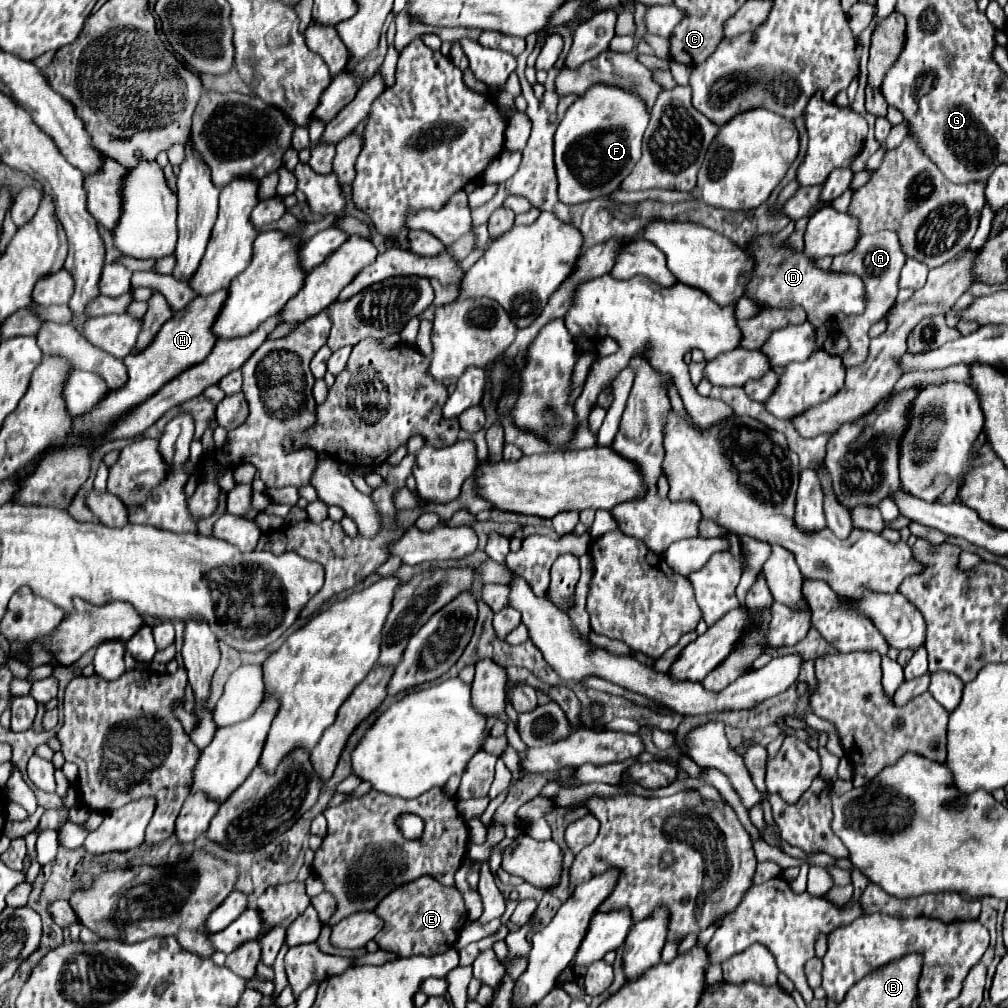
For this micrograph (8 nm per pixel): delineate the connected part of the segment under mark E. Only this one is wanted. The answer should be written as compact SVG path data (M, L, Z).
M422 876L414 880L414 884L396 888L382 900L382 904L378 904L374 912L384 920L384 930L378 932L374 942L380 950L394 952L400 958L408 958L414 954L436 956L438 952L446 952L446 948L452 948L456 944L466 922L462 894L456 888L438 884L438 880L430 876Z

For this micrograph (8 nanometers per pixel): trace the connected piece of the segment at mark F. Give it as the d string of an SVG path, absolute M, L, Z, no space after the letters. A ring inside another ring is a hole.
M596 84L586 94L582 94L568 108L554 136L554 166L558 174L558 198L564 204L580 204L592 198L608 196L610 192L620 188L630 168L634 168L634 164L640 160L642 134L648 126L648 118L650 116L642 108L642 100L638 100L638 96L634 96L632 92L622 92L622 88L606 88L604 84Z

